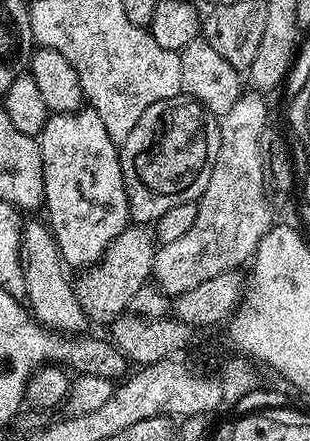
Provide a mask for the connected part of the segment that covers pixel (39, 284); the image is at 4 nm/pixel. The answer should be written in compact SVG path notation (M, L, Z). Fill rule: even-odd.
M41 219L30 220L21 225L20 262L26 287L25 301L34 319L43 327L63 334L83 333L88 325L86 312L79 304L75 285L66 277L67 265L62 262L54 233Z

